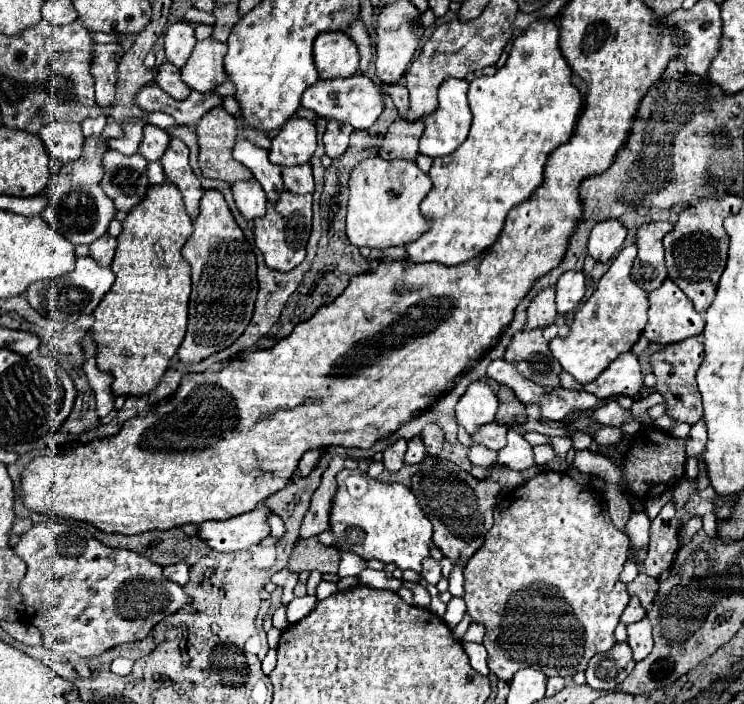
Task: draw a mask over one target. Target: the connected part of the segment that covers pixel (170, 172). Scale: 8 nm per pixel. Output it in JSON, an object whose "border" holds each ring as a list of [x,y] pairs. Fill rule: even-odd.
{"border":[[[171,138],[169,148],[161,156],[161,164],[165,170],[165,178],[171,184],[175,184],[183,194],[183,204],[187,214],[195,218],[199,212],[199,200],[203,194],[203,188],[189,166],[189,148],[181,140]]]}

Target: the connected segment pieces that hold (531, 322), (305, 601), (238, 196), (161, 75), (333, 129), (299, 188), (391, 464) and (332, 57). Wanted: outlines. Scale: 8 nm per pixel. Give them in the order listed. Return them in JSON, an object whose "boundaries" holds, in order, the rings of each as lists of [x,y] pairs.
{"boundaries":[[[[543,288],[527,308],[527,328],[551,326],[555,322],[555,290]]],[[[315,596],[293,598],[293,600],[287,604],[287,620],[289,620],[289,622],[299,622],[299,620],[303,620],[315,606],[317,606],[317,598],[315,598]]],[[[239,180],[231,186],[235,204],[239,212],[251,222],[257,216],[265,214],[265,192],[257,180]]],[[[163,60],[163,64],[159,64],[155,80],[157,80],[157,84],[163,92],[167,92],[169,96],[173,96],[177,100],[185,100],[191,92],[191,88],[181,80],[181,74],[179,74],[177,66],[173,66],[167,60]]],[[[329,120],[327,122],[327,130],[323,136],[323,144],[325,144],[325,154],[331,158],[337,158],[345,152],[347,144],[349,144],[349,136],[355,128],[349,128],[349,124],[341,124],[337,120]]],[[[311,164],[283,168],[283,182],[285,182],[285,188],[289,192],[295,192],[295,194],[309,194],[309,192],[313,192]]],[[[399,438],[395,440],[391,446],[387,446],[383,450],[383,464],[389,472],[395,472],[403,466],[403,454],[405,454],[405,448],[407,448],[407,440]]],[[[321,32],[313,42],[313,62],[321,78],[347,78],[359,70],[359,50],[343,32]]]]}

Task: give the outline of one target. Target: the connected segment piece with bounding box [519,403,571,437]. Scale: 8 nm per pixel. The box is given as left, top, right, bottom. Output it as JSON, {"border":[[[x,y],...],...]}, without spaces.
{"border":[[[536,404],[526,405],[527,410],[527,420],[525,423],[521,424],[521,432],[531,432],[535,431],[547,436],[563,436],[569,437],[571,430],[566,430],[562,427],[553,428],[547,424],[540,423],[541,414],[539,412],[539,407]]]}

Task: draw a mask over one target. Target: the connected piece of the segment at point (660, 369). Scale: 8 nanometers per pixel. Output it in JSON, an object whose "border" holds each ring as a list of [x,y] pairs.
{"border":[[[687,338],[683,342],[675,342],[651,356],[653,374],[657,376],[657,392],[661,392],[665,396],[667,414],[671,418],[675,418],[677,422],[695,424],[697,420],[703,418],[701,392],[697,392],[697,380],[695,380],[695,374],[697,374],[701,362],[703,362],[701,338]]]}

